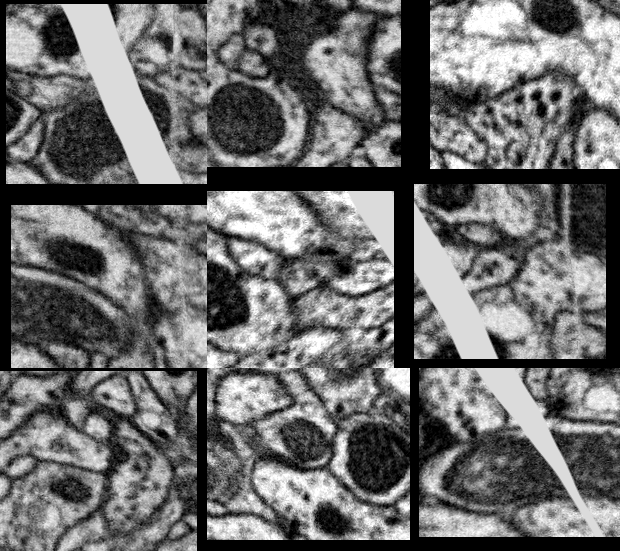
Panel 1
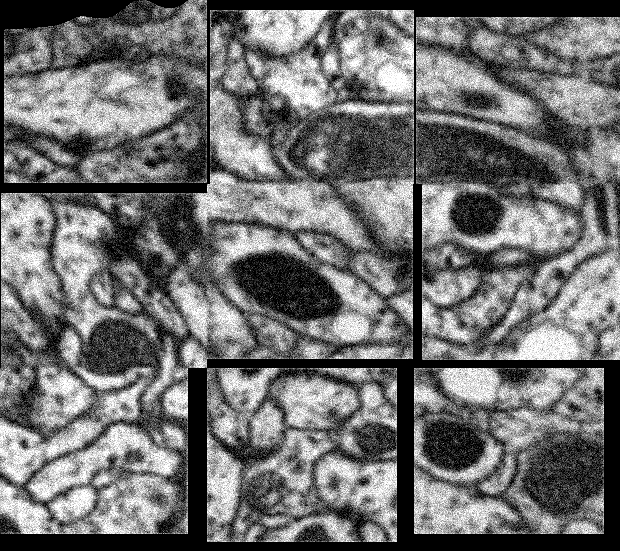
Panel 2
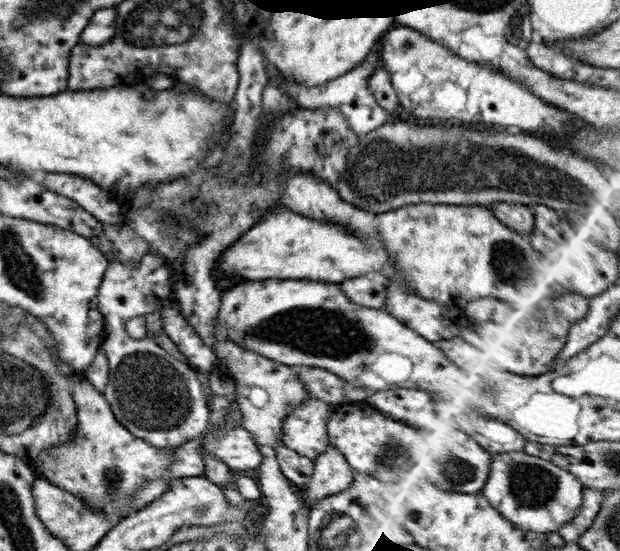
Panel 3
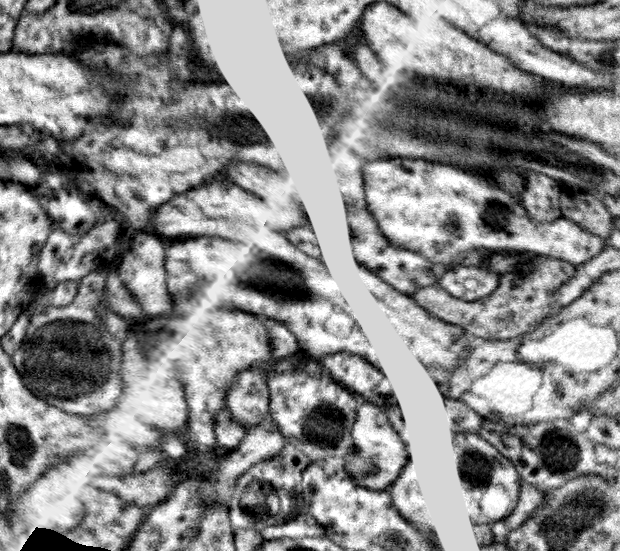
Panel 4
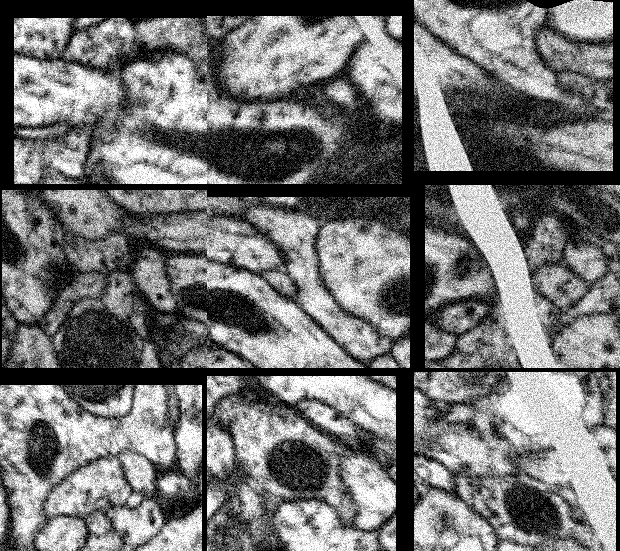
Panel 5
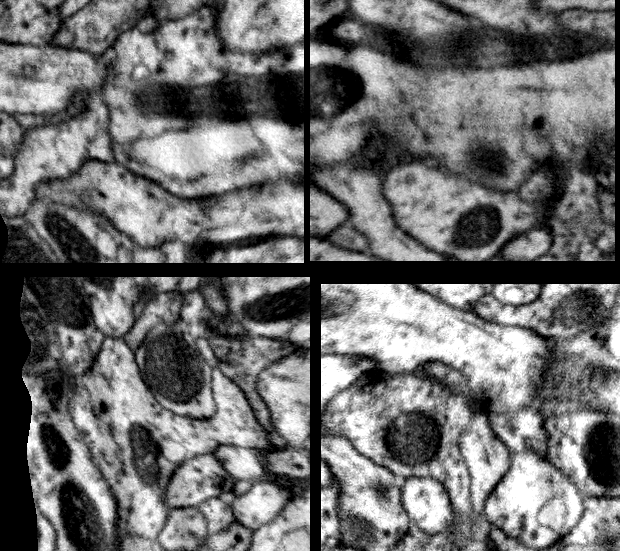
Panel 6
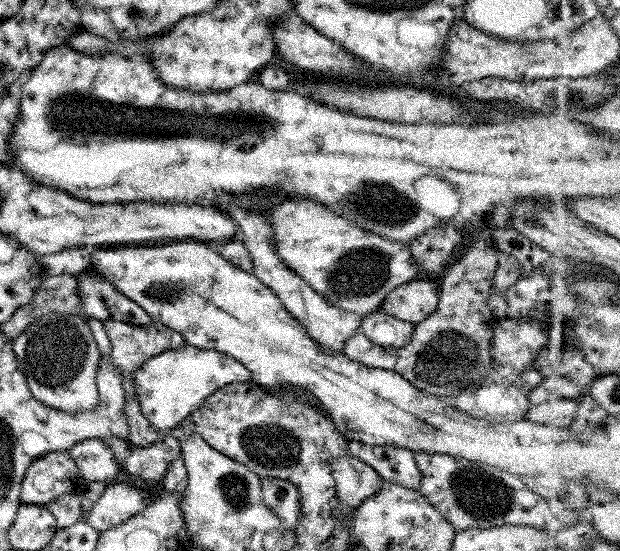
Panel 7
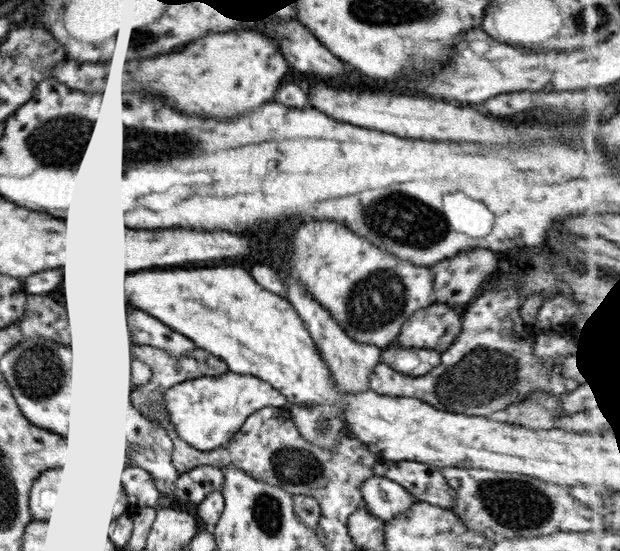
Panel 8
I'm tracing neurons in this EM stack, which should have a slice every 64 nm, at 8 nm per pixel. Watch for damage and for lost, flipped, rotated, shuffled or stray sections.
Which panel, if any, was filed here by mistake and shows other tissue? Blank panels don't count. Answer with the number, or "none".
none

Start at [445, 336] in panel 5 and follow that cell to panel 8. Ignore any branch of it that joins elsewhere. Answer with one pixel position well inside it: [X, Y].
[412, 362]

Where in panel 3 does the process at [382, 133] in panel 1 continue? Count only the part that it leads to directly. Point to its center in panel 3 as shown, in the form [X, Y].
[304, 435]

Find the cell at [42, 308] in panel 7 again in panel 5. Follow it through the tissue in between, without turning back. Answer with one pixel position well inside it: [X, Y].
[85, 286]

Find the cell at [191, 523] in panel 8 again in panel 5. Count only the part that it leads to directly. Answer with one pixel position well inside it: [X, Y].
[135, 526]

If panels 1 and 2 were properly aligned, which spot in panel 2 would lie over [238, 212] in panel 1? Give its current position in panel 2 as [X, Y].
[306, 211]

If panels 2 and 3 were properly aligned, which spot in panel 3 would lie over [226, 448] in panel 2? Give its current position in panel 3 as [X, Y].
[295, 486]

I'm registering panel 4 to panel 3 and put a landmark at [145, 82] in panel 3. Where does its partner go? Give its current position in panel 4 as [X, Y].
[86, 47]

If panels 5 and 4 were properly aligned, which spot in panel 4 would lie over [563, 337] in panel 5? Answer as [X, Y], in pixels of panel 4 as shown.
[585, 296]

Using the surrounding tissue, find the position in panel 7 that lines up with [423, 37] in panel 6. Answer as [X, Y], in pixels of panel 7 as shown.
[346, 88]

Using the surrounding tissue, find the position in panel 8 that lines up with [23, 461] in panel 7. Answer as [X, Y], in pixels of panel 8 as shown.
[25, 479]

